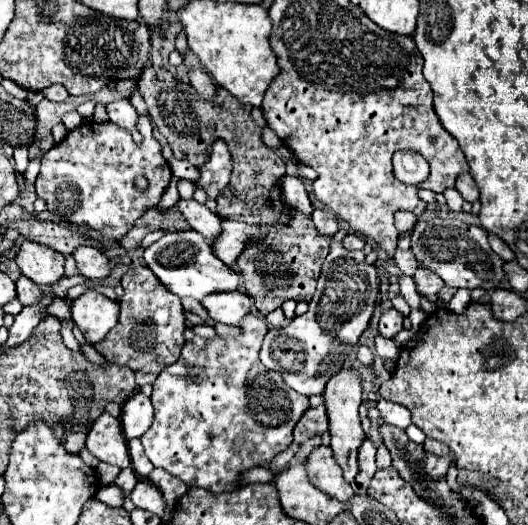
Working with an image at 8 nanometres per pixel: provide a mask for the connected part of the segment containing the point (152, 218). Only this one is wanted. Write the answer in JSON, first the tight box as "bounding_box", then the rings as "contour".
{"bounding_box":[120,206,190,252],"contour":[[[172,206],[170,210],[156,210],[150,208],[146,210],[140,218],[138,224],[130,230],[130,234],[120,242],[120,246],[124,246],[128,252],[134,252],[140,248],[140,242],[146,234],[150,232],[176,232],[176,230],[190,230],[190,226],[186,224],[186,218],[182,216],[182,212],[178,212],[178,206]]]}

